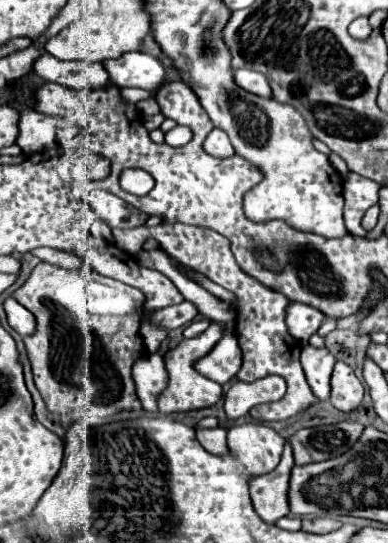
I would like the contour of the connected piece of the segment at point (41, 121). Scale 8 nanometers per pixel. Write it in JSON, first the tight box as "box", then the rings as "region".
{"box":[19,107,61,153],"region":[[[21,107],[21,127],[19,127],[19,145],[25,153],[37,153],[55,143],[55,133],[61,127],[61,119],[55,115],[43,115],[39,111],[25,111]]]}

